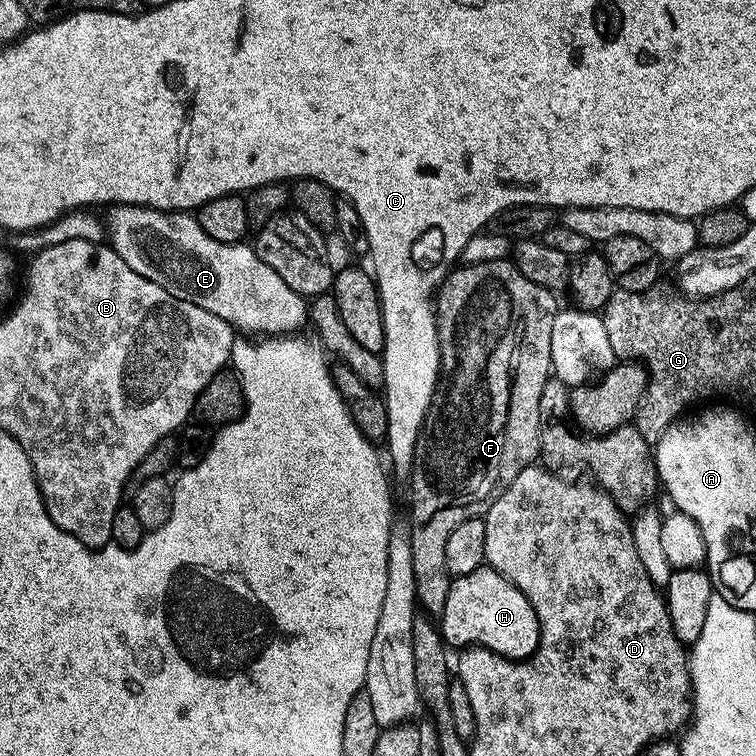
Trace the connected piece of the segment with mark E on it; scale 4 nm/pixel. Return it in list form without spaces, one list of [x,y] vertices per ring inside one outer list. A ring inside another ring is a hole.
[[[112,206],[107,209],[106,236],[110,247],[116,251],[134,270],[134,274],[142,274],[150,282],[162,286],[174,298],[182,302],[190,302],[202,310],[210,310],[218,318],[232,325],[233,329],[244,334],[257,332],[260,338],[279,338],[291,336],[301,331],[303,324],[310,320],[310,304],[305,297],[299,296],[282,278],[277,271],[270,270],[262,258],[258,258],[255,247],[247,243],[223,244],[214,242],[206,230],[202,230],[199,219],[186,212],[163,212],[157,208],[134,208],[131,206]]]

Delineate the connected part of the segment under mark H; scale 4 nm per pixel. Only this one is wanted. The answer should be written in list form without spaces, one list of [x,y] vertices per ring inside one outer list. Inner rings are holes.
[[[487,566],[469,576],[453,579],[438,628],[445,645],[459,650],[485,648],[513,662],[530,660],[540,649],[540,619],[530,598],[526,598],[526,594],[522,594],[522,590],[502,574]]]

